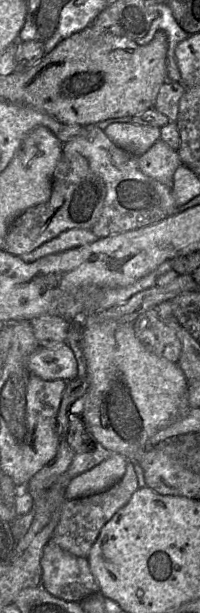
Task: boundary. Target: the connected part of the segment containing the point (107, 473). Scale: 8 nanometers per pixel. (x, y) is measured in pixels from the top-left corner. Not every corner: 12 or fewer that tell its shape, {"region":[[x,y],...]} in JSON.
{"region":[[111,453],[72,478],[65,500],[94,495],[114,486],[129,460]]}

